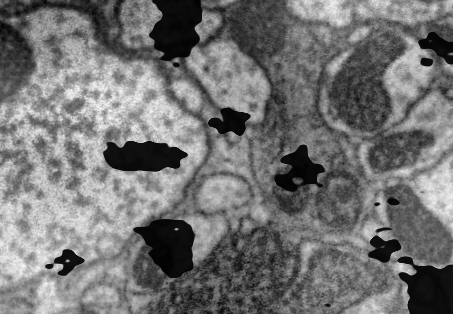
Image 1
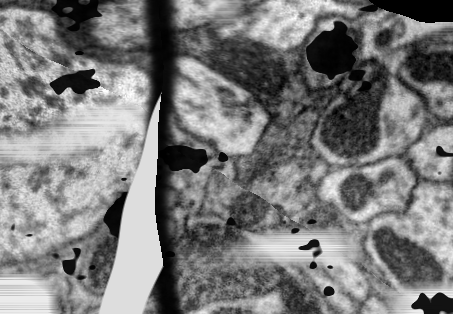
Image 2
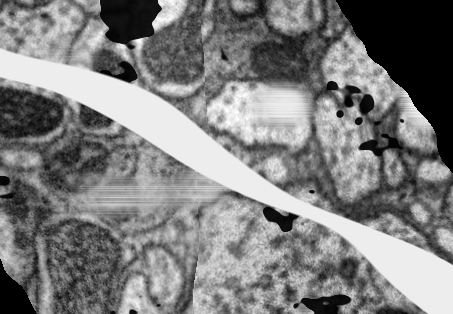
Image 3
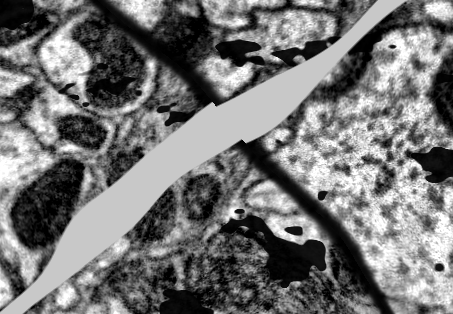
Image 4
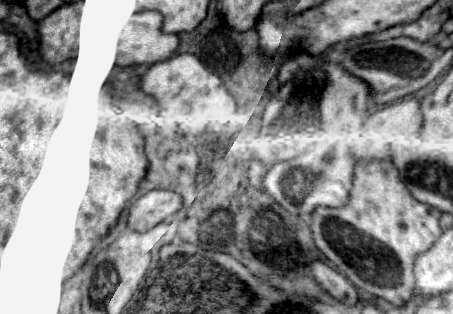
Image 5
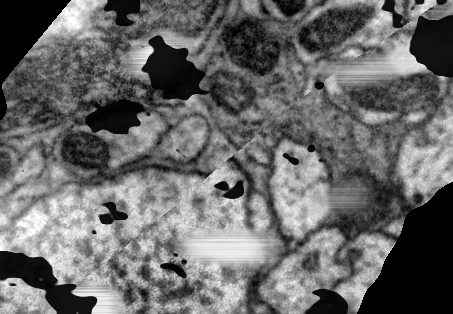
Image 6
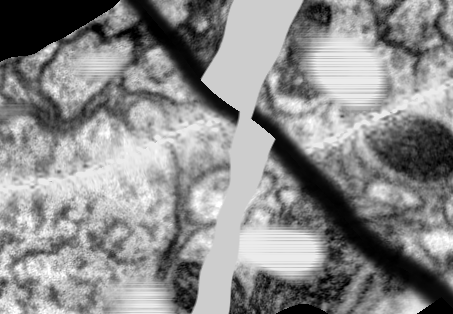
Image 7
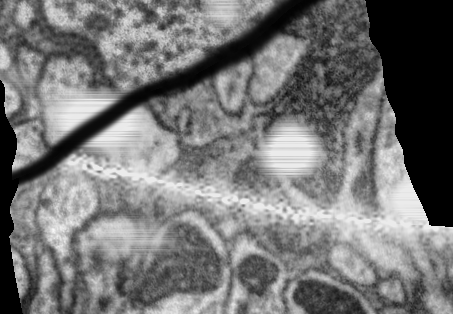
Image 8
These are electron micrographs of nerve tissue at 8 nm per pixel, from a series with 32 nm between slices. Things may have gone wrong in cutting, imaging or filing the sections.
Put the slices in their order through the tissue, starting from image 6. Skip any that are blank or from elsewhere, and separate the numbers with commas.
6, 1, 4, 7, 3, 5, 8, 2

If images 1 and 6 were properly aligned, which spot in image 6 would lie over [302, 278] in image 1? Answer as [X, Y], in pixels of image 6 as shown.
[166, 26]

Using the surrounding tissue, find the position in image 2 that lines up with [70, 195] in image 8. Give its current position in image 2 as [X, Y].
[282, 23]

